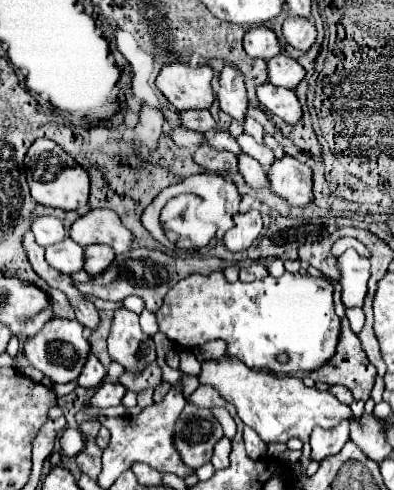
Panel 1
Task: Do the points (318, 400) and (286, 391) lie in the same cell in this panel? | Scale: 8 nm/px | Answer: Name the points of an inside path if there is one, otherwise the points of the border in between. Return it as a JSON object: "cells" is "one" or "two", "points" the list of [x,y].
{"cells":"one","points":[[299,397]]}

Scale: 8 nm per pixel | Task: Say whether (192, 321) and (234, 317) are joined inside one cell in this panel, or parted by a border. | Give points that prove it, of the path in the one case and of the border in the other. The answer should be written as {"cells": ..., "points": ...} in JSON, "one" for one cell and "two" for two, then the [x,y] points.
{"cells":"one","points":[[214,308]]}

